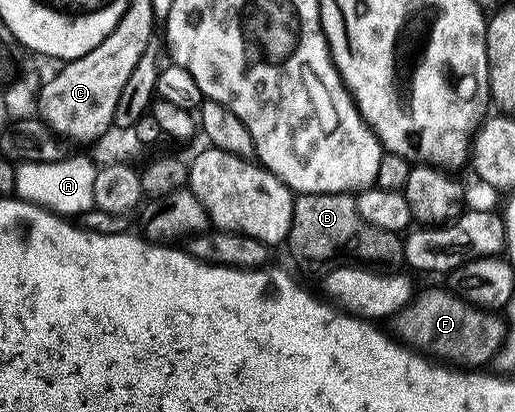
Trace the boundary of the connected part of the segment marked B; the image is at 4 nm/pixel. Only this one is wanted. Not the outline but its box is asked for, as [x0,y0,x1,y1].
[285,193,404,274]

